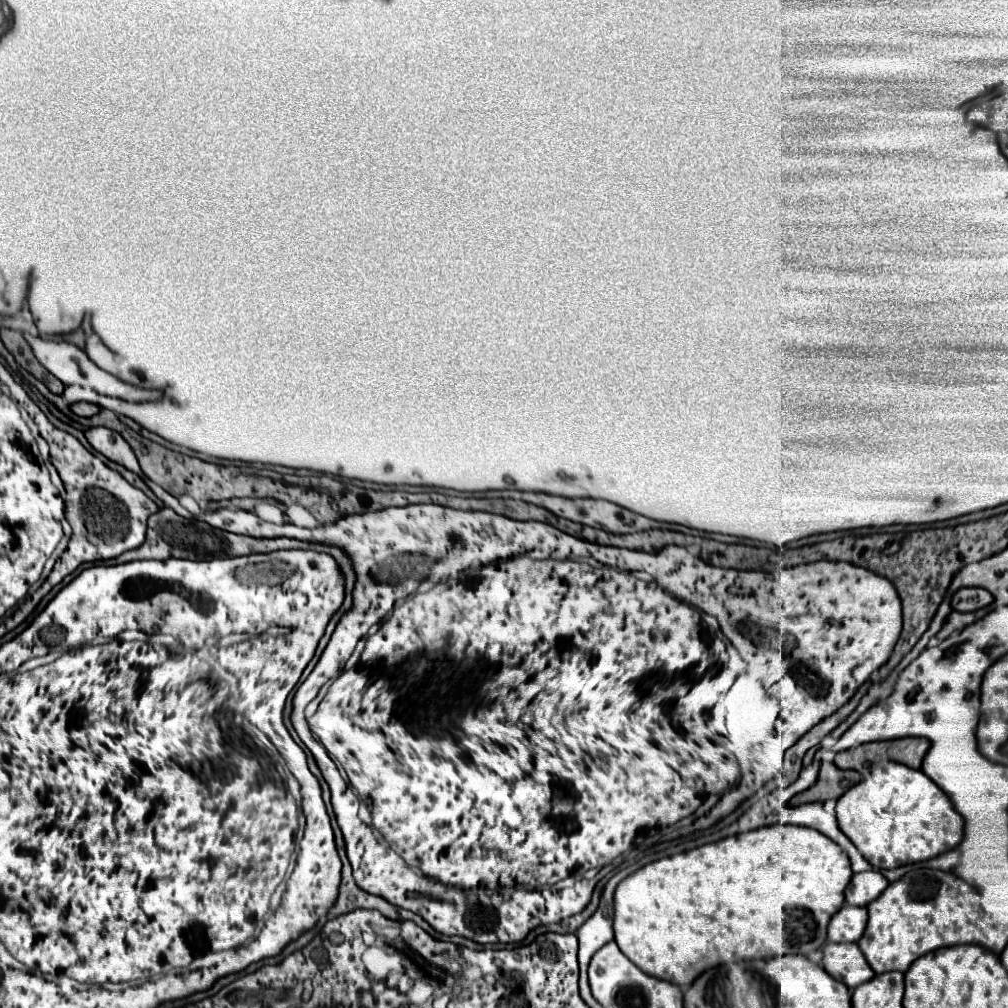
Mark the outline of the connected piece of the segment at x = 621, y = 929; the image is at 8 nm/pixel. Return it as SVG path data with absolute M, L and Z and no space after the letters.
M773 824L773 826L757 828L751 832L729 836L729 838L713 842L713 844L705 844L705 846L687 850L683 854L661 858L657 862L651 862L651 864L639 868L631 876L627 876L617 886L613 897L614 940L621 948L621 952L639 970L643 970L645 974L649 974L653 978L661 978L665 982L677 984L683 990L687 990L703 970L727 964L731 960L759 960L759 958L773 958L773 956L787 956L787 954L809 954L809 952L823 948L823 944L827 942L827 924L833 918L833 914L839 912L841 906L845 904L845 888L847 888L851 876L853 876L853 870L851 870L847 854L841 850L839 844L835 844L821 832L817 832L813 828L789 826L789 824Z

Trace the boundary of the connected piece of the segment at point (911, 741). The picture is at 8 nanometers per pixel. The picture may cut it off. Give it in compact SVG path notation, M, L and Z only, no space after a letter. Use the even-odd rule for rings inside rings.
M899 738L891 742L877 742L875 746L869 744L865 750L877 750L879 756L887 756L895 762L905 762L905 766L919 770L929 746L931 744L925 738Z

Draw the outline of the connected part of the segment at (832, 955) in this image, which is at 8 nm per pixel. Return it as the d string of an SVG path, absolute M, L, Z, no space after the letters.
M825 944L823 948L823 968L849 990L857 988L865 980L875 976L873 968L865 960L857 944Z

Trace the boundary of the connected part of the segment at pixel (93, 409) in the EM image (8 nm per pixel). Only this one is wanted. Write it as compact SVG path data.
M77 402L77 404L71 404L69 406L73 414L77 416L93 416L99 412L99 406L93 406L93 404L85 404L85 402Z

